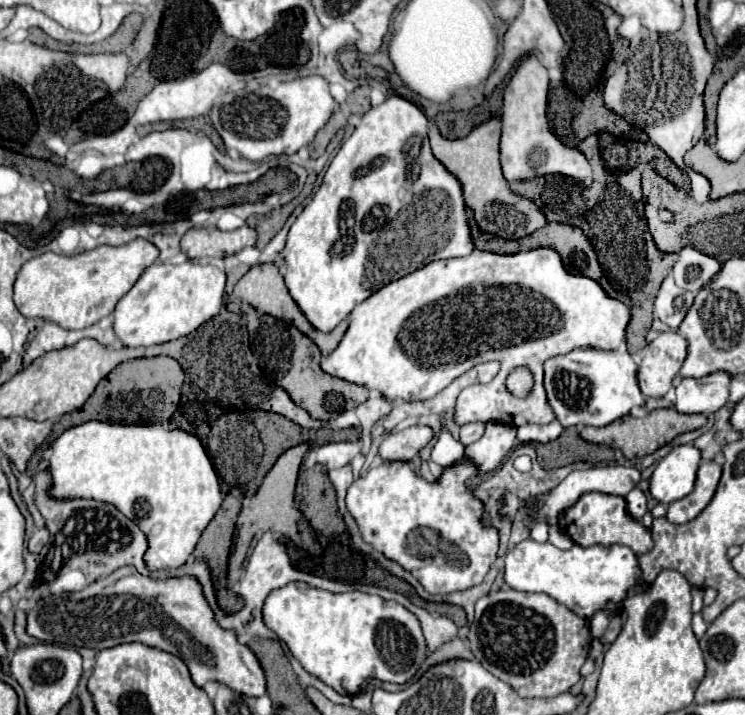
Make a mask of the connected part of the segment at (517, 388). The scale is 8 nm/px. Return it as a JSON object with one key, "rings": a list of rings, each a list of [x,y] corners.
{"rings":[[[519,367],[519,371],[513,371],[507,377],[507,387],[511,393],[523,397],[531,389],[531,375],[527,375],[527,371],[523,371],[523,367]]]}

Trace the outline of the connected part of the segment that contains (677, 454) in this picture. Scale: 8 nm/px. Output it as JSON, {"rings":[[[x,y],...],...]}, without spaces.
{"rings":[[[693,445],[673,447],[671,453],[657,463],[649,479],[651,497],[663,505],[687,497],[695,487],[699,461],[701,453]]]}

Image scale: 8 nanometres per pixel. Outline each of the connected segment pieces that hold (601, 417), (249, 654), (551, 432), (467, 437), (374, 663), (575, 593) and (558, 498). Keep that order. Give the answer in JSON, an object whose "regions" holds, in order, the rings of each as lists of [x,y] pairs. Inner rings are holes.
{"regions":[[[[575,347],[565,355],[555,355],[543,363],[547,403],[563,427],[579,423],[593,427],[609,425],[645,403],[635,379],[635,367],[635,359],[625,349],[605,351],[595,347]]],[[[135,567],[117,569],[83,591],[41,601],[39,607],[27,615],[27,633],[45,643],[89,647],[95,651],[139,641],[177,655],[189,667],[199,687],[213,679],[247,697],[265,695],[265,673],[257,657],[249,647],[237,641],[233,631],[225,631],[217,625],[193,577],[155,581],[139,575]]],[[[555,419],[547,425],[523,425],[517,429],[519,443],[549,443],[563,433],[561,423]]],[[[467,423],[467,425],[463,425],[461,427],[461,431],[459,431],[459,441],[463,443],[463,445],[467,445],[467,443],[473,443],[475,439],[479,439],[479,435],[483,435],[483,423]]],[[[289,583],[287,587],[271,591],[263,605],[263,621],[275,631],[289,647],[293,657],[301,663],[301,667],[321,679],[325,685],[333,687],[337,693],[357,695],[369,679],[377,679],[383,683],[409,685],[415,681],[419,667],[429,655],[425,637],[421,633],[419,619],[407,611],[403,605],[395,601],[381,599],[379,595],[369,595],[361,591],[349,593],[329,593],[317,587],[309,587],[307,583]],[[349,681],[353,681],[353,689],[349,689]]],[[[525,539],[505,553],[503,579],[515,591],[547,593],[579,617],[595,615],[607,601],[623,601],[629,589],[647,589],[647,583],[639,579],[637,555],[625,545],[581,547],[575,543],[571,549],[563,551],[549,541],[537,543],[533,539]]],[[[609,465],[609,467],[591,467],[585,471],[573,471],[571,475],[567,475],[557,487],[553,487],[545,499],[541,501],[527,501],[527,515],[531,519],[531,523],[547,523],[547,525],[557,525],[559,519],[565,515],[567,509],[571,509],[581,495],[585,493],[609,493],[609,495],[621,495],[625,497],[633,487],[637,487],[641,475],[635,467],[623,467],[623,465]]]]}

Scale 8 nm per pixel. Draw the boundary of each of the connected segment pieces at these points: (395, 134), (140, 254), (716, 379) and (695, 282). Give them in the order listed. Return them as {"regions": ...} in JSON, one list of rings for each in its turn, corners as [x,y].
{"regions":[[[[391,95],[385,103],[371,107],[331,161],[311,203],[305,205],[289,229],[283,249],[285,285],[315,329],[329,333],[355,309],[355,305],[363,303],[387,283],[431,261],[465,257],[475,249],[459,181],[431,155],[427,125],[429,121],[423,111],[399,95]]],[[[135,239],[121,247],[101,245],[71,257],[57,253],[43,253],[39,257],[25,261],[23,267],[19,269],[13,285],[13,301],[23,317],[41,317],[57,323],[63,329],[85,329],[103,319],[105,315],[109,315],[115,309],[117,301],[135,285],[139,275],[157,259],[159,259],[159,249],[153,243],[147,243],[145,239]]],[[[721,371],[703,379],[681,379],[675,385],[675,409],[679,413],[715,413],[727,403],[729,375]]],[[[685,247],[681,253],[679,253],[679,259],[673,267],[673,277],[675,277],[675,283],[685,289],[685,291],[693,291],[697,293],[701,287],[705,287],[717,273],[719,273],[721,265],[701,253],[701,251],[695,251],[693,247]]]]}

